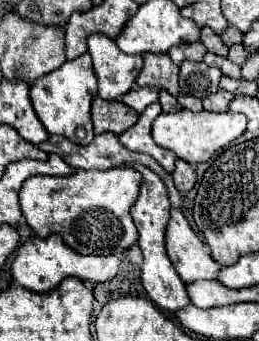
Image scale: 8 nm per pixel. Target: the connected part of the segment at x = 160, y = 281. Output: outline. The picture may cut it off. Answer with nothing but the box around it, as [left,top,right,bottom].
[130,164,190,312]

